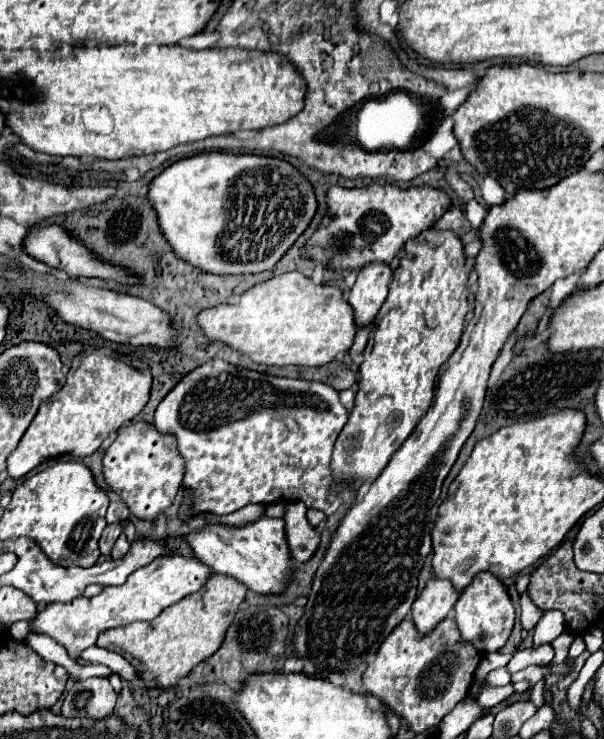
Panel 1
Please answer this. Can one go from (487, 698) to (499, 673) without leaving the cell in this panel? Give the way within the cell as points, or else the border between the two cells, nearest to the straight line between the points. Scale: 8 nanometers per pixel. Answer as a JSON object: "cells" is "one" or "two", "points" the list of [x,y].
{"cells":"two","points":[[485,685],[493,687],[502,687],[507,686],[511,683]]}

